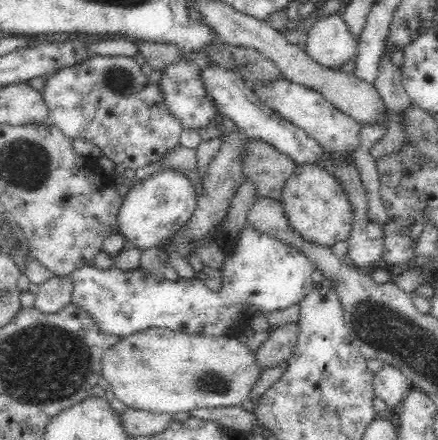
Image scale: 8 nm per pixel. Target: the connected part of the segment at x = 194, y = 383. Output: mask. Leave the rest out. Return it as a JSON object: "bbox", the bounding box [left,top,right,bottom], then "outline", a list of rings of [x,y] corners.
{"bbox":[101,328,262,414],"outline":[[[150,328],[106,349],[101,356],[102,384],[128,408],[158,414],[195,408],[240,405],[262,371],[254,355],[234,337],[190,336],[166,328]]]}

